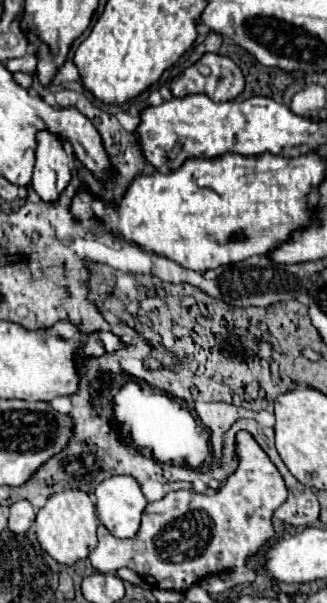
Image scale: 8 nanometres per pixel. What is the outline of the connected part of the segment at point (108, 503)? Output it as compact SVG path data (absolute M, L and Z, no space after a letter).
M115 474L97 486L95 496L99 520L109 528L109 532L117 538L133 538L147 506L139 482L131 476Z

